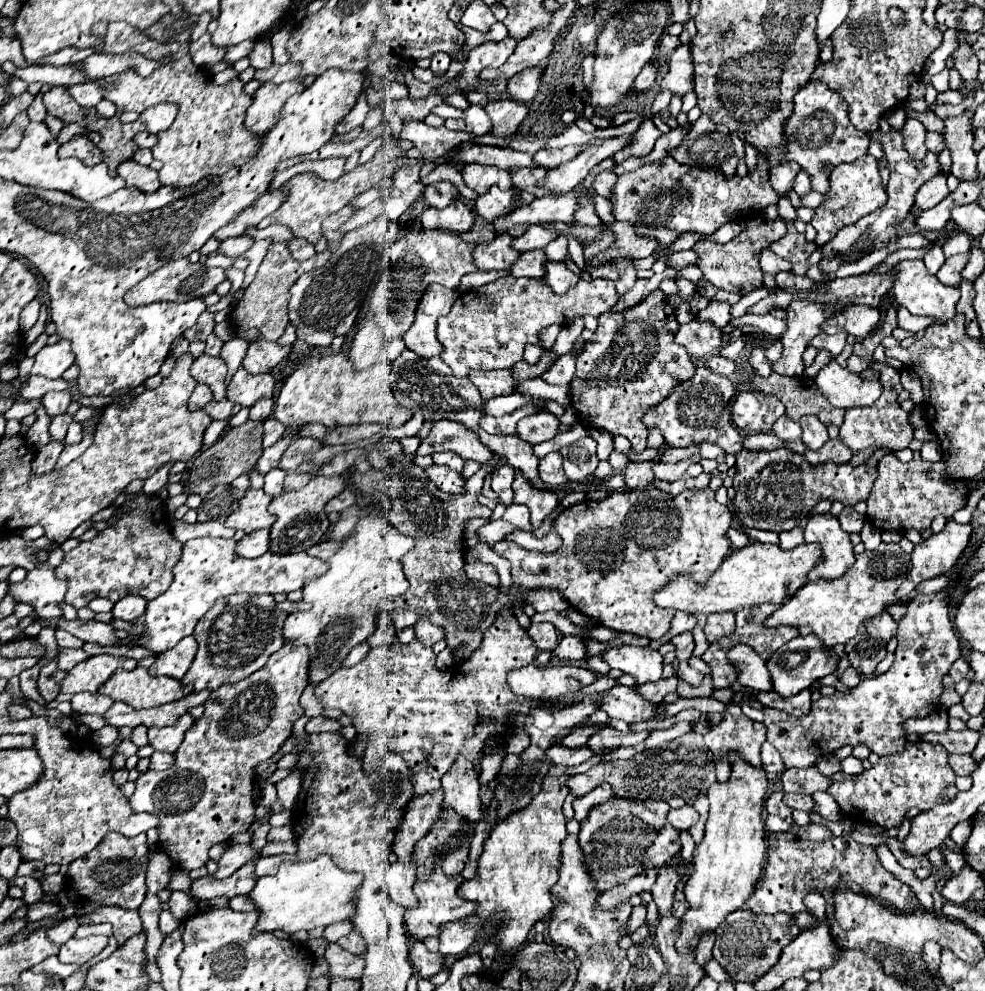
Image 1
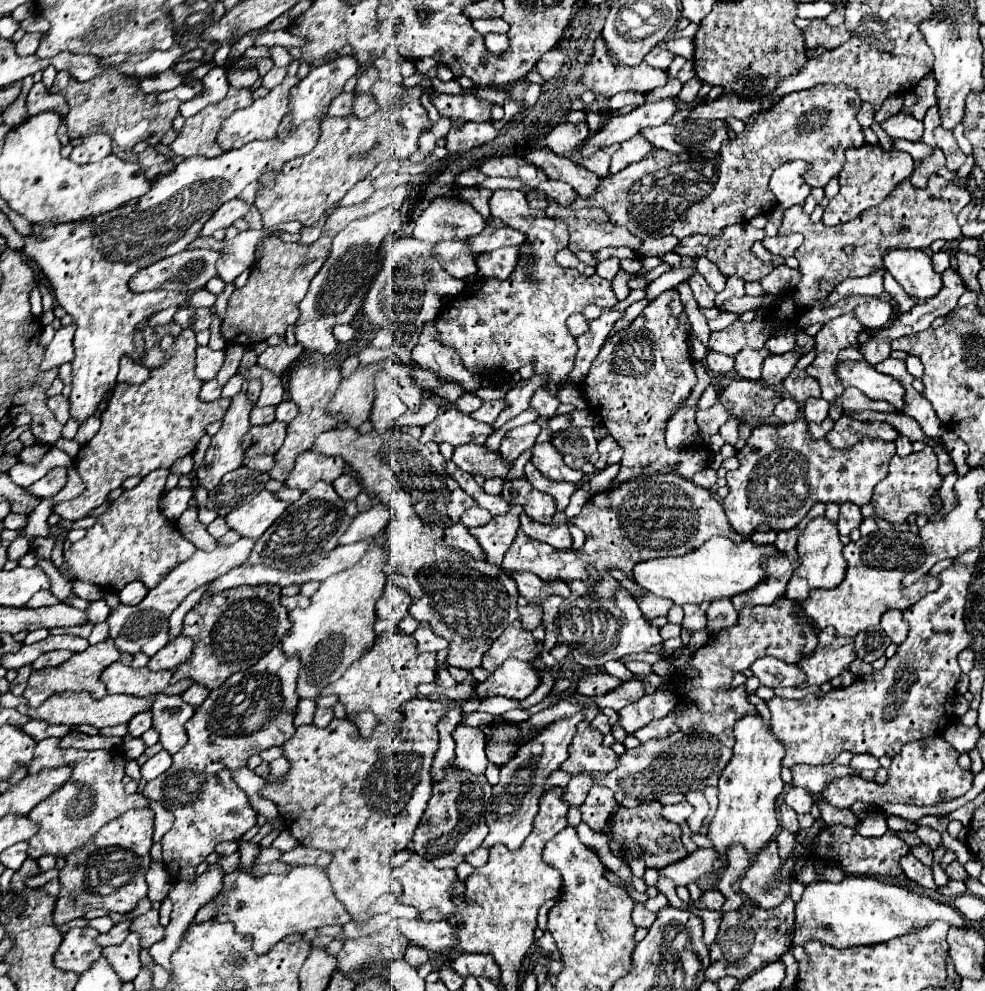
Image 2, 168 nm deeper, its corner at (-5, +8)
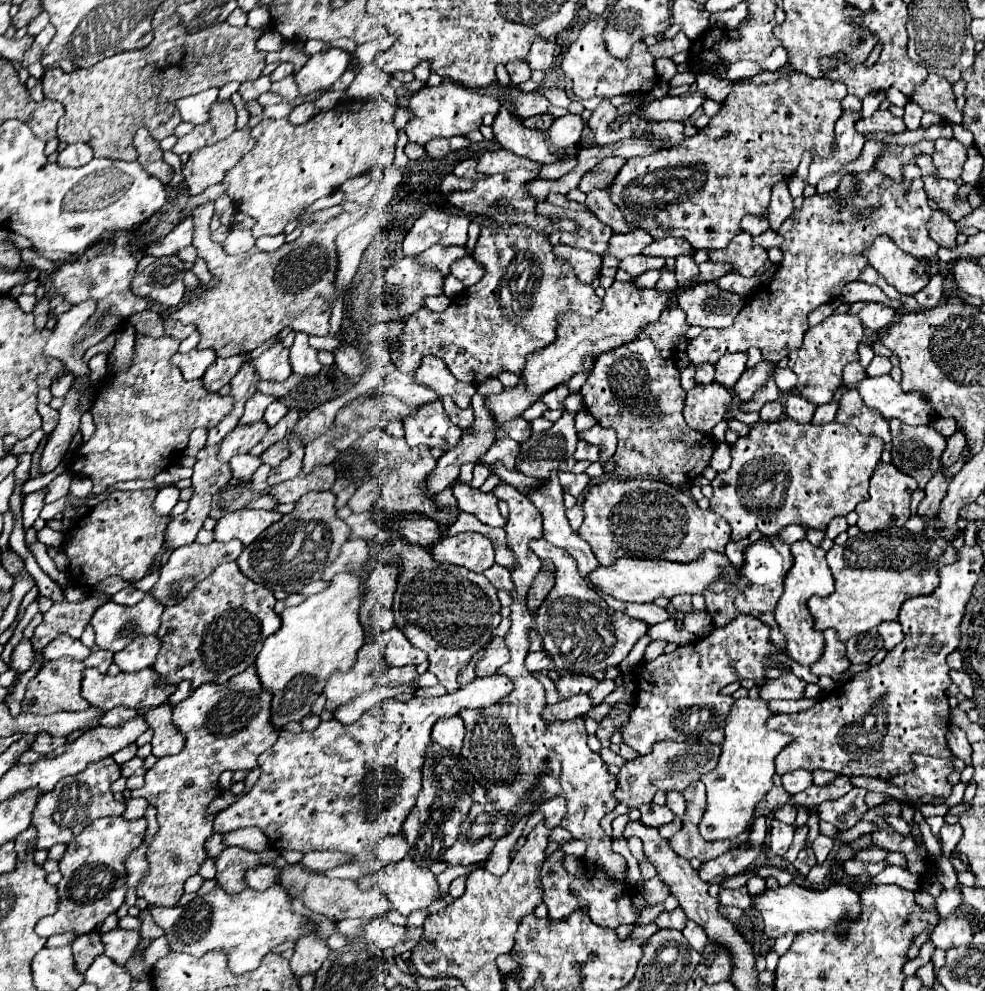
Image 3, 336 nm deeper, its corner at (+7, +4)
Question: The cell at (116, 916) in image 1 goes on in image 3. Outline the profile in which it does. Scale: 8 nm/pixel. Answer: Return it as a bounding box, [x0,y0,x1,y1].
[72,932,104,972]

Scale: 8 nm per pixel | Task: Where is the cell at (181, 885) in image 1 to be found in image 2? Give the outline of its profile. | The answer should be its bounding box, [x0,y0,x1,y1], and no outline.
[150,864,222,968]

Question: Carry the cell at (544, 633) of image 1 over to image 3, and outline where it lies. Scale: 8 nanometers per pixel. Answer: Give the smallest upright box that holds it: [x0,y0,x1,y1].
[528,574,554,612]

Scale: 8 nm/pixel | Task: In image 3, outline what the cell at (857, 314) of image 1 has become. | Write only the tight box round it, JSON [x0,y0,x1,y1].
[848,302,896,332]

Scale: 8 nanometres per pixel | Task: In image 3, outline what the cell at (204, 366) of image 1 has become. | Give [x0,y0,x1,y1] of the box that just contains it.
[172,350,216,380]

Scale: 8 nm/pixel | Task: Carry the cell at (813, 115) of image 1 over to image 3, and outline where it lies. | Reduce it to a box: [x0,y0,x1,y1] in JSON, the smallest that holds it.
[608,72,846,250]

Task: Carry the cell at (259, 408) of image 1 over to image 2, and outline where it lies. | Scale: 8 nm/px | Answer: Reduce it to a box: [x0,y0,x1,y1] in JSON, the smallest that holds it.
[250,406,274,426]

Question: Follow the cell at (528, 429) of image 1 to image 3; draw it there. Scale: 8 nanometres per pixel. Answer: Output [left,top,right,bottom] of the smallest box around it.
[392,224,602,384]

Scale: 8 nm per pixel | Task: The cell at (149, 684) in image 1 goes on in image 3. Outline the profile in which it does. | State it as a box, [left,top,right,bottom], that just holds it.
[82,668,174,712]

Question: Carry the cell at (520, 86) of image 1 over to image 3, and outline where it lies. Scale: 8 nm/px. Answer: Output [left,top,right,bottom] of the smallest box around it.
[528,38,556,72]

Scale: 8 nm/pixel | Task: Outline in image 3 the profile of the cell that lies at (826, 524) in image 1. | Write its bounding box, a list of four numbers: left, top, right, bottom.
[776,540,834,666]

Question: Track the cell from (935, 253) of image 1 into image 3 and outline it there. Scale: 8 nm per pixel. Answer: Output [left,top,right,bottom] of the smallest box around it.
[914,274,942,308]

